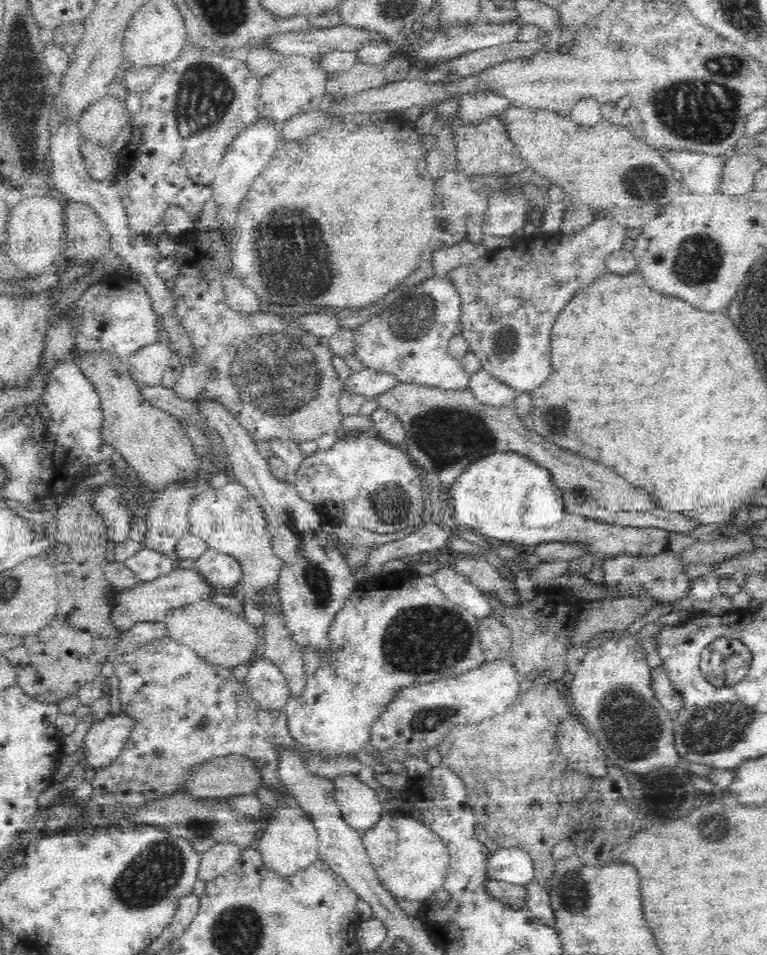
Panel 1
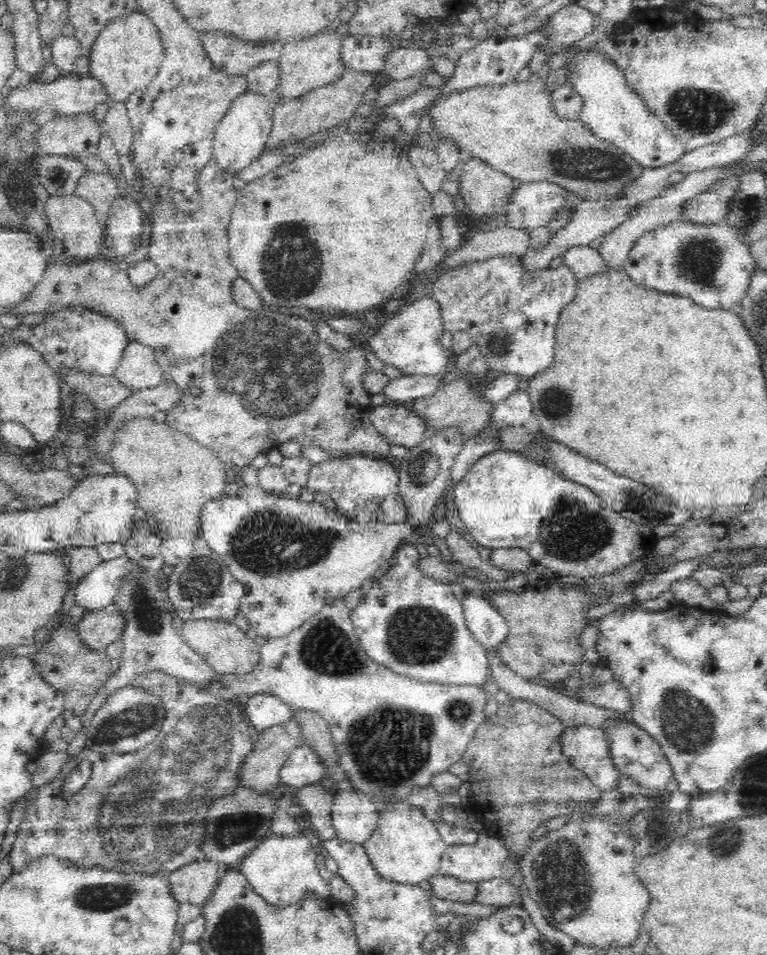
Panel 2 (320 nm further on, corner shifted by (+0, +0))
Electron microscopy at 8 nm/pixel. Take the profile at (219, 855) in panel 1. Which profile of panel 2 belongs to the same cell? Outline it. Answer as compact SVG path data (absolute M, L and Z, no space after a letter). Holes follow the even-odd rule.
M194 859L182 868L171 872L172 893L180 903L203 905L214 892L223 866L212 859Z

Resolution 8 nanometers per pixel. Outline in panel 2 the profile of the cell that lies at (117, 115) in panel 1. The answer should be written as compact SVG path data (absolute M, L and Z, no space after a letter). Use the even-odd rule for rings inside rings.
M90 113L76 116L57 116L48 121L37 135L41 155L57 155L75 158L87 171L104 172L104 160L100 158L100 138L104 136L103 124L98 124Z

